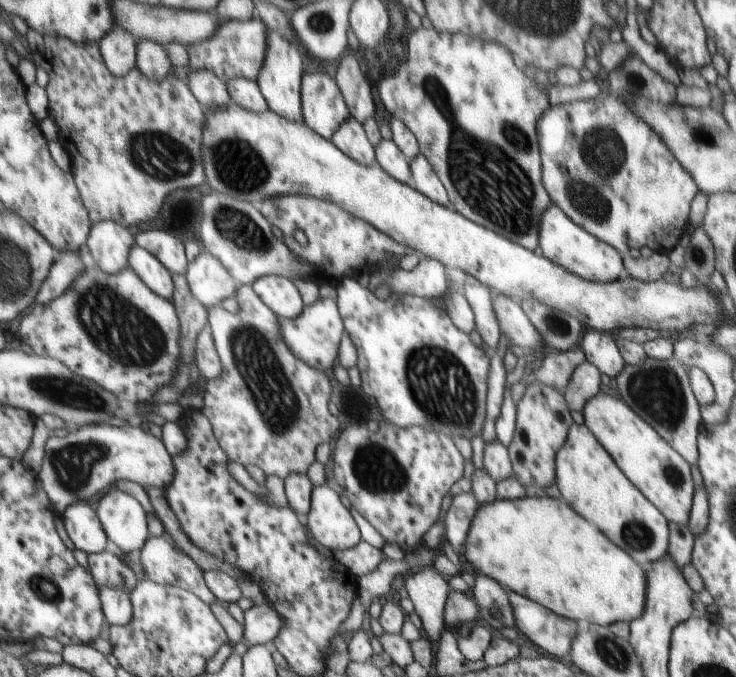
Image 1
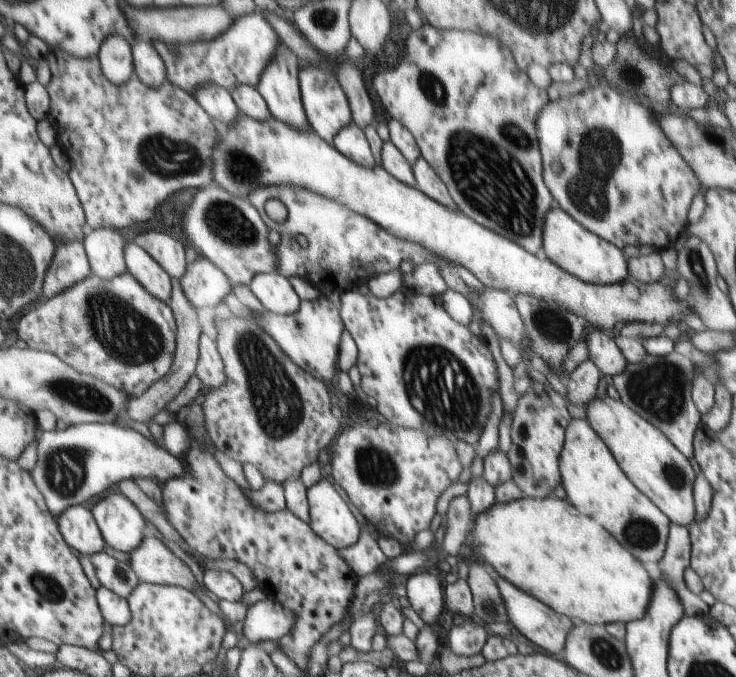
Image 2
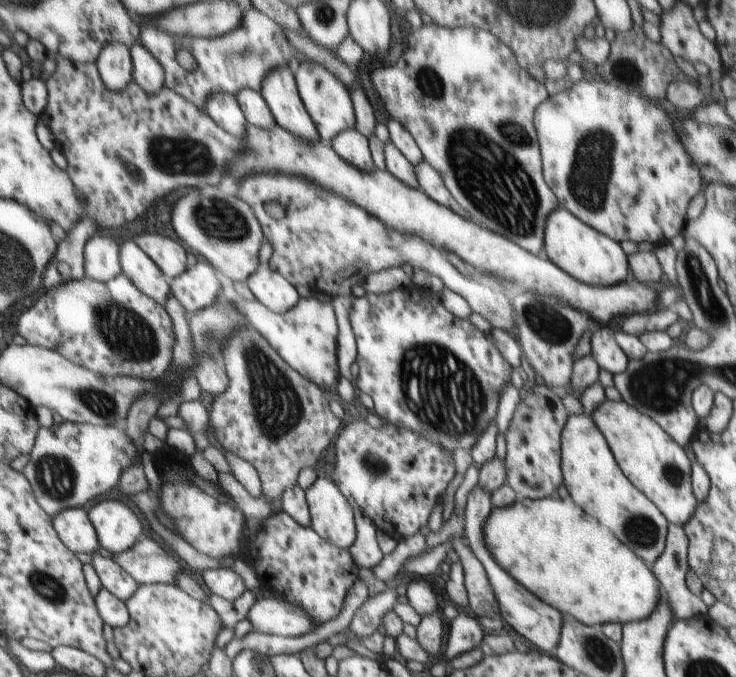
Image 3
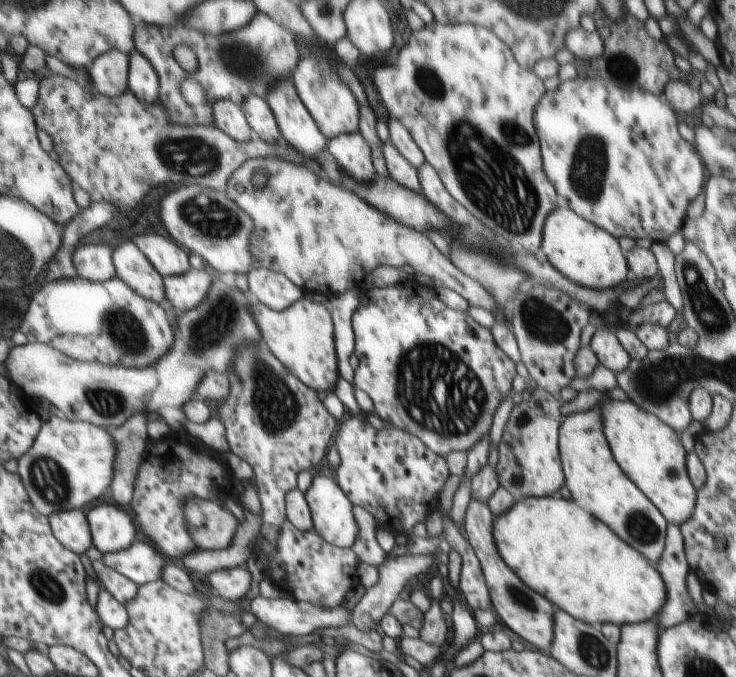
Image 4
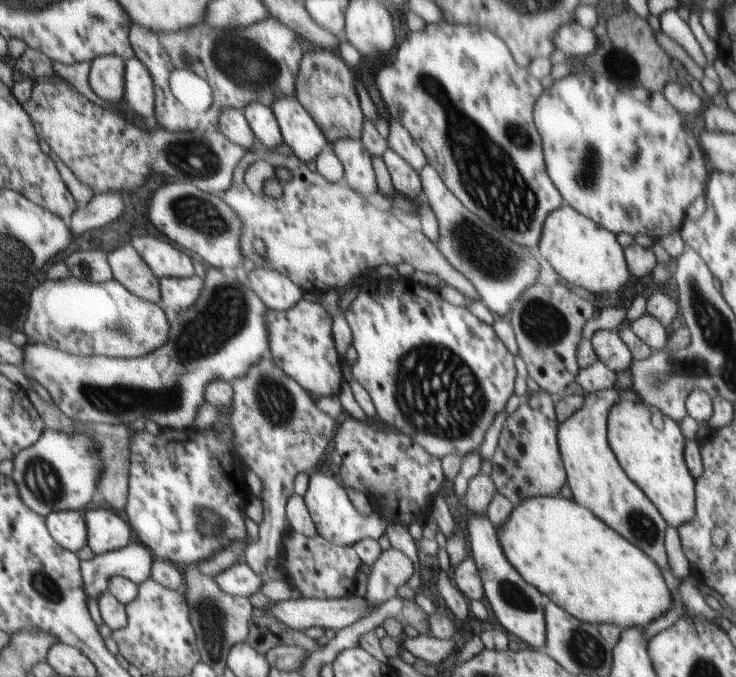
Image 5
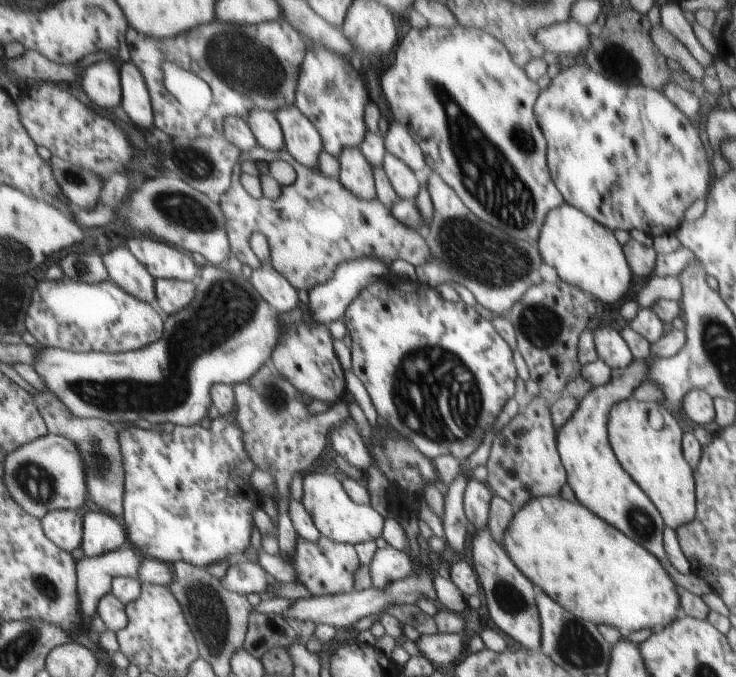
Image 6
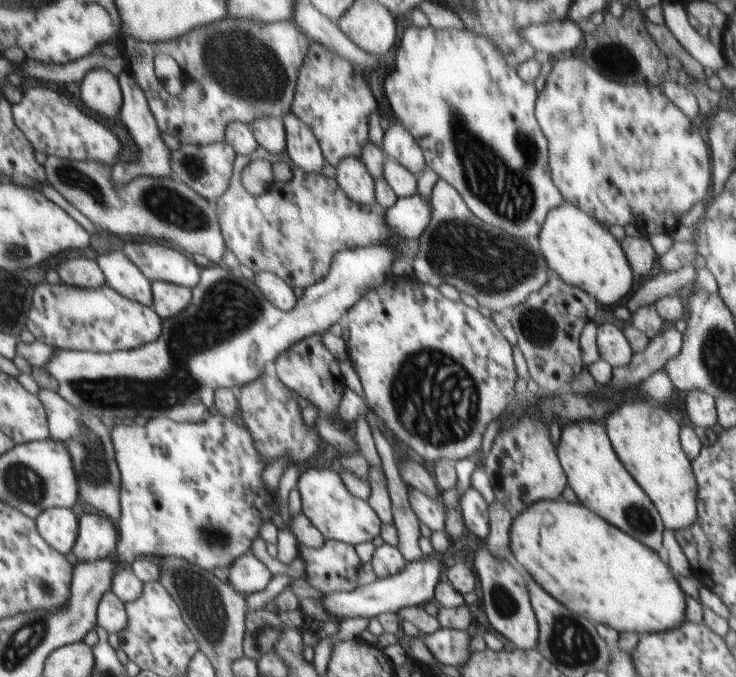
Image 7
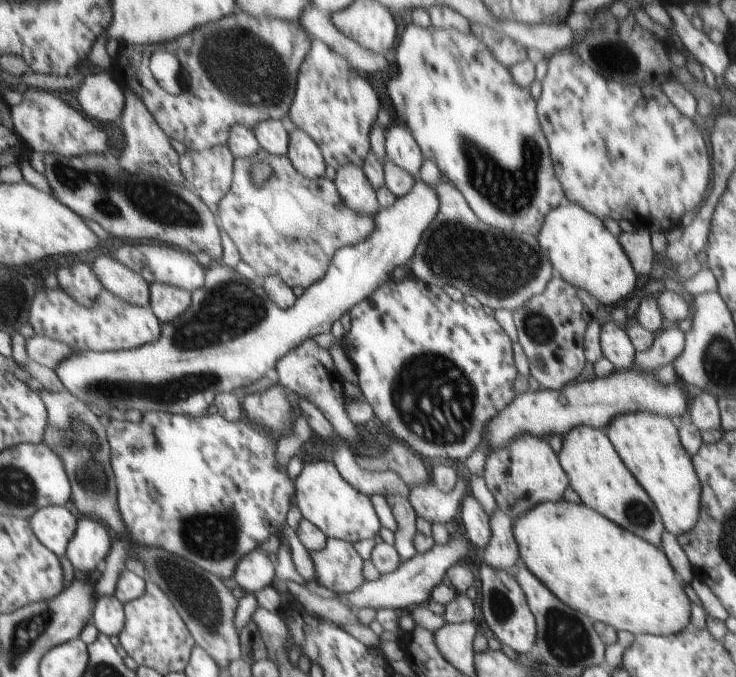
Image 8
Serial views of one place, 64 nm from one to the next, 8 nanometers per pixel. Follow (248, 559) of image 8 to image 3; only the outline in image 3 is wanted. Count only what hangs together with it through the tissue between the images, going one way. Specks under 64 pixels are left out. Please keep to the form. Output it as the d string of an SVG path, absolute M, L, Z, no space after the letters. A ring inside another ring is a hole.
M228 567L208 569L203 578L212 593L228 600L238 600L246 594L246 582L238 572Z

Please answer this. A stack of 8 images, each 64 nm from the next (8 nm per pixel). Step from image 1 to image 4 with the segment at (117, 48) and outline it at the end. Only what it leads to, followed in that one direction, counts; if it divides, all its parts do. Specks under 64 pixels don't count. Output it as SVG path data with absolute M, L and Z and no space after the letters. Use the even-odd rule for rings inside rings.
M116 49L99 56L90 70L105 95L117 97L131 88L131 56L124 51Z

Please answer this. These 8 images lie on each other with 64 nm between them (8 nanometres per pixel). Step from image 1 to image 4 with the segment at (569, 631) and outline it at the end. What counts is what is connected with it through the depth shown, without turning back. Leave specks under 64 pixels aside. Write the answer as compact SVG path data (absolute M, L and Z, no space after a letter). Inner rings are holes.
M471 497L465 513L464 530L466 531L467 541L481 564L489 588L489 595L495 608L494 614L500 616L500 620L518 636L548 655L550 654L551 644L554 642L554 606L546 598L542 598L540 594L532 592L528 585L520 580L516 572L504 562L495 544L494 522L495 516L491 511L490 504L478 500L476 497Z

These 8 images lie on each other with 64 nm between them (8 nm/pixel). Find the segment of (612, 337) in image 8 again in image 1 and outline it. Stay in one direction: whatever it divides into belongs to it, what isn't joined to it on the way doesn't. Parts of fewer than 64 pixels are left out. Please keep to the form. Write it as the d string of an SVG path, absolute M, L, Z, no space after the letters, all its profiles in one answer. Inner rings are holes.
M590 330L582 336L580 347L587 362L590 362L601 374L616 378L616 374L623 372L622 368L627 366L622 360L622 351L616 348L616 344L612 336Z

